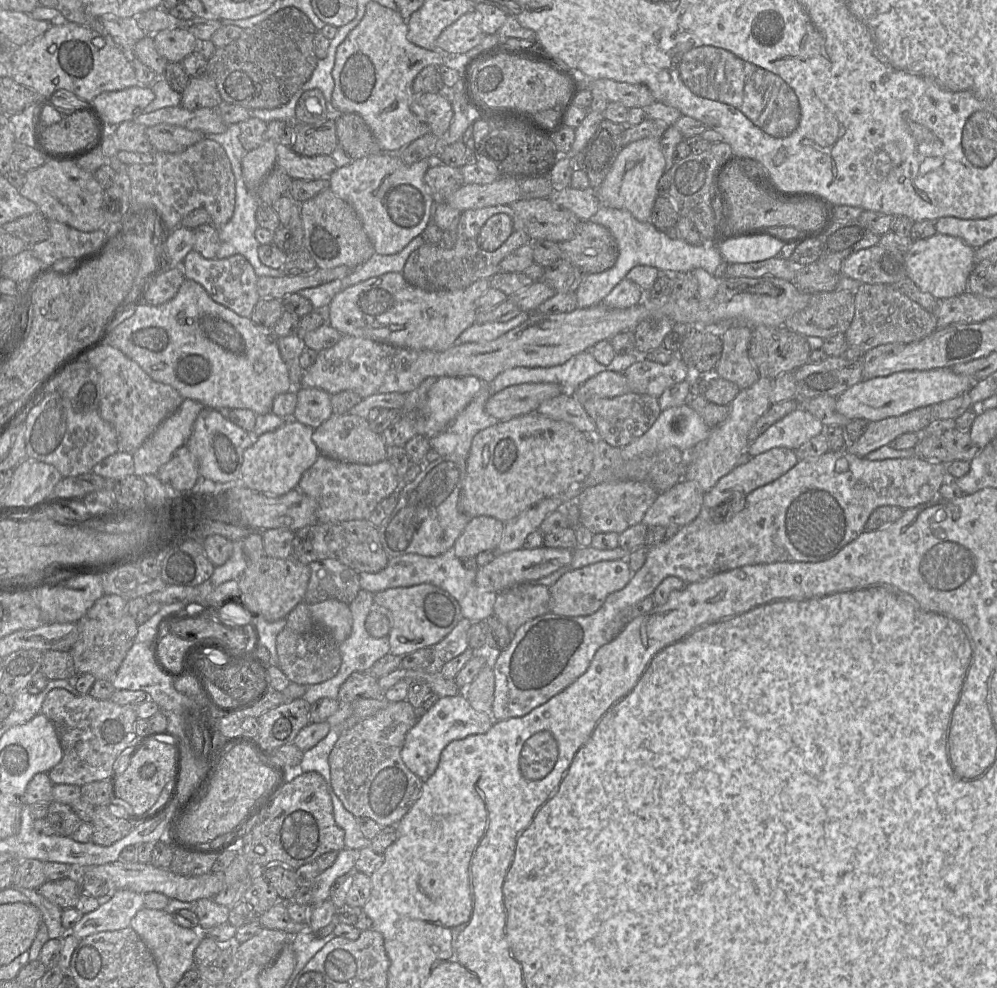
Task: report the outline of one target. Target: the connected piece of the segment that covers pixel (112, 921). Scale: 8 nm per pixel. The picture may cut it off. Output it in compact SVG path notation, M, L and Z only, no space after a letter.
M117 889L109 901L99 905L81 919L67 933L78 940L103 932L121 930L130 926L135 914L144 907L143 895L127 889Z

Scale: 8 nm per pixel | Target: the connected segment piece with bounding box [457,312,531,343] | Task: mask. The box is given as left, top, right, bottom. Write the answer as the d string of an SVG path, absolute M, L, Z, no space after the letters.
M522 312L508 322L475 323L467 328L457 340L458 343L481 343L493 341L513 330L530 318L531 312Z

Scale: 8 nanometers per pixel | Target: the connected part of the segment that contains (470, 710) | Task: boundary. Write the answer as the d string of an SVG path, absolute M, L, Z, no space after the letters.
M464 691L456 696L440 697L408 731L401 750L402 760L411 772L425 782L436 771L441 753L450 742L486 733L494 722L491 713L479 712L470 705Z

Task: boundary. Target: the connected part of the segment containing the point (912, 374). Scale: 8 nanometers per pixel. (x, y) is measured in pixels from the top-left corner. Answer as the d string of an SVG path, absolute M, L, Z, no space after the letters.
M950 368L928 371L901 371L885 377L862 380L836 398L839 413L850 420L865 419L869 423L892 416L900 416L917 408L932 406L967 393L976 381L965 375L955 374Z

